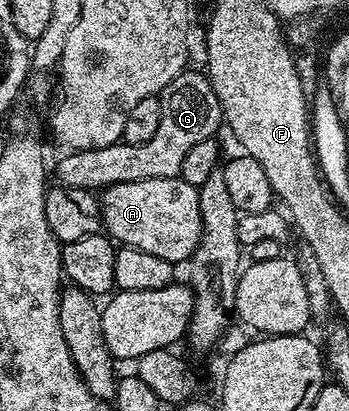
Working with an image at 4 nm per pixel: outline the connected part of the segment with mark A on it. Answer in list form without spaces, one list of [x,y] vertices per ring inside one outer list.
[[[180,177],[117,183],[101,192],[100,202],[102,226],[111,240],[123,247],[144,249],[169,263],[185,264],[202,236],[198,188]]]

